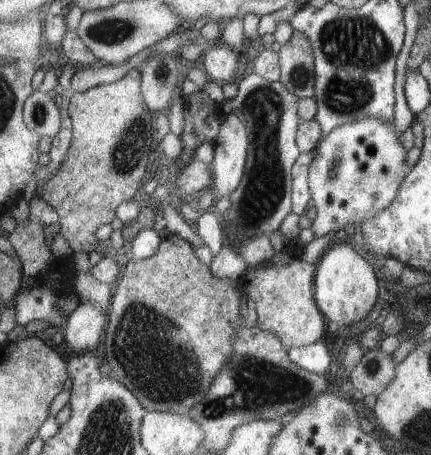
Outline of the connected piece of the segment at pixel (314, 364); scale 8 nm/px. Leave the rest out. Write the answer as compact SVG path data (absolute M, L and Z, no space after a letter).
M321 340L304 347L287 348L287 356L300 368L314 375L322 375L330 366L330 352Z

